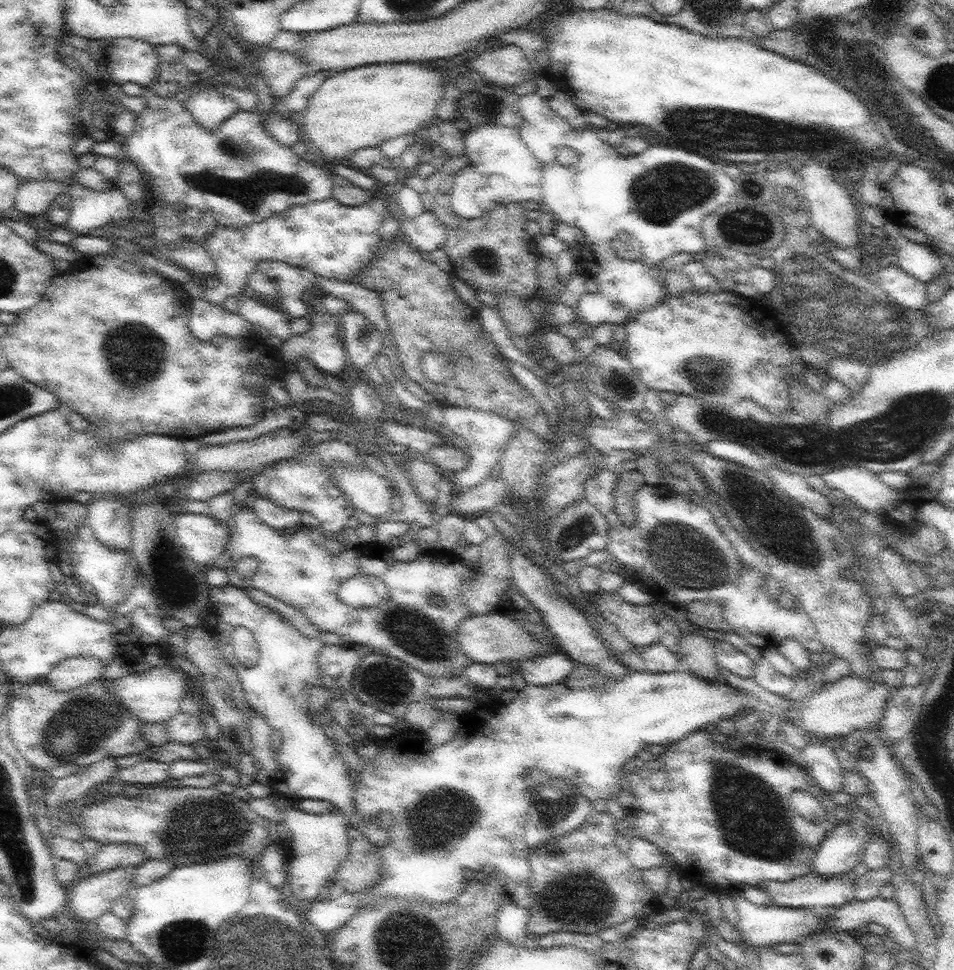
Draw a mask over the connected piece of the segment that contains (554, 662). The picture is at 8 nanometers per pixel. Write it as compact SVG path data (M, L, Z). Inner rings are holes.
M563 653L546 656L542 660L526 660L520 664L520 674L527 685L550 686L565 678L574 670L574 660Z

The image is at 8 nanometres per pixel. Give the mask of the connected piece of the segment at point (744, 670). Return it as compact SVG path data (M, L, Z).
M715 639L716 661L721 669L725 669L734 675L744 678L754 678L754 668L756 662L752 658L748 658L744 652L740 652L730 642L725 639Z

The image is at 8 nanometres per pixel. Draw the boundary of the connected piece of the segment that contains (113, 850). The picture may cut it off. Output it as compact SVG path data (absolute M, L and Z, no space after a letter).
M112 843L102 845L100 852L90 862L90 874L104 872L116 867L136 868L147 861L145 850L135 844Z

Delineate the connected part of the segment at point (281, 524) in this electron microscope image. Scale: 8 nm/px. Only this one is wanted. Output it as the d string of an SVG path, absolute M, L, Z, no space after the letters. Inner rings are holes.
M248 491L248 494L250 494L248 506L253 504L253 511L260 517L260 520L263 520L269 527L277 530L279 533L300 525L300 511L286 508L285 506L278 506L271 500L268 500L266 496L260 496L254 492Z

